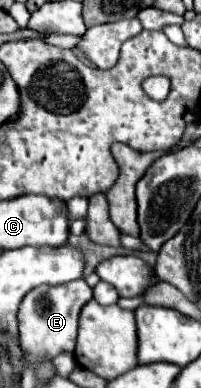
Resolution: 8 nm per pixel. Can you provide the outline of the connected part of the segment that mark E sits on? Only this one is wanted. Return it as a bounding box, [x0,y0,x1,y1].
[19,279,93,363]

